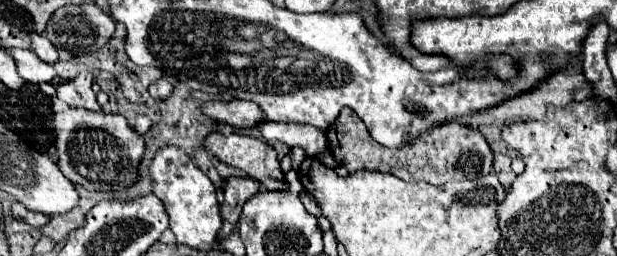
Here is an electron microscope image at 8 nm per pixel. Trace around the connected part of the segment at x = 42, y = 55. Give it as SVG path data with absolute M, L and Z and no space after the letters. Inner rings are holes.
M33 33L33 35L31 35L31 41L33 41L33 53L35 53L41 61L45 61L45 63L49 63L49 65L53 65L53 63L59 61L57 49L55 49L43 35Z

